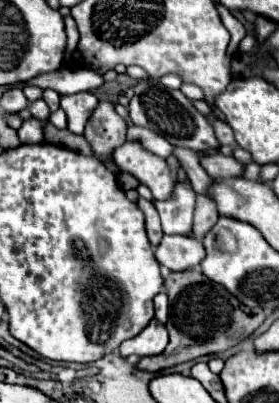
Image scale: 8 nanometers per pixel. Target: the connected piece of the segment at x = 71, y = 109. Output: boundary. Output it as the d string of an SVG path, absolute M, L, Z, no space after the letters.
M85 91L75 93L75 95L61 95L61 109L67 113L67 121L69 121L67 129L75 135L81 135L97 103L99 103L97 95L91 95Z

